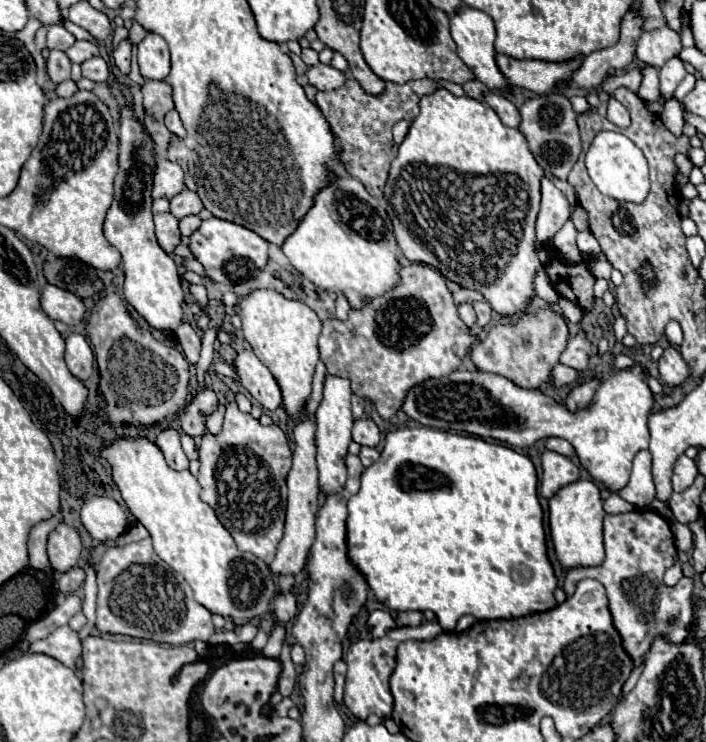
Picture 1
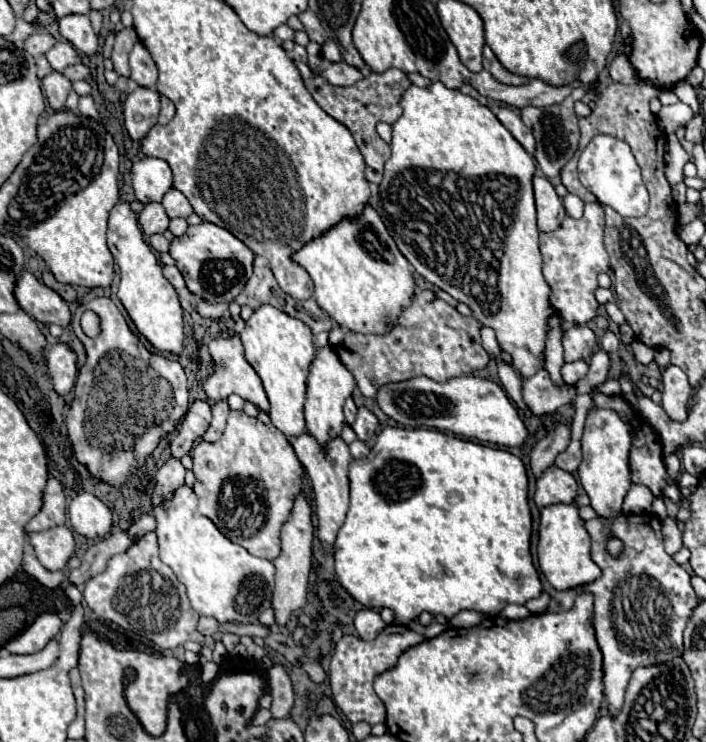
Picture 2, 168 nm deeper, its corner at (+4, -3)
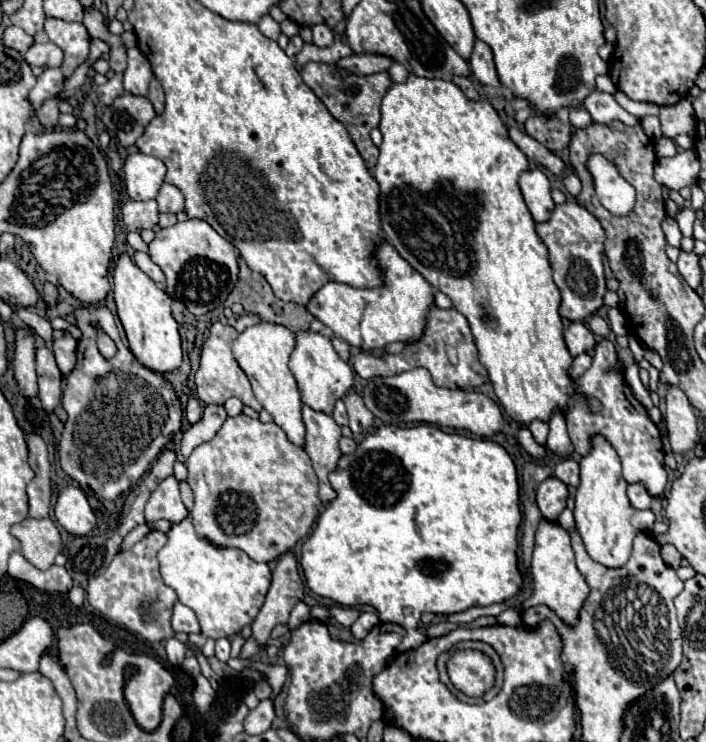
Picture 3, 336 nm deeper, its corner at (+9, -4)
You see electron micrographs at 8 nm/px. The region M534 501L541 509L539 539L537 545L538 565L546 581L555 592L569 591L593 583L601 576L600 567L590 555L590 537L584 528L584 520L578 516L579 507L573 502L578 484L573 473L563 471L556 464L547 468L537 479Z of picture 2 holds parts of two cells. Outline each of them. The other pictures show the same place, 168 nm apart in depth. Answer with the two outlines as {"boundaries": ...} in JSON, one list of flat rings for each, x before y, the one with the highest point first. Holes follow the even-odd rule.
{"boundaries":[[[556,464,547,468,537,479,534,501,539,509,554,504,570,504,577,496,578,484,573,473,563,471]],[[572,502,549,505,543,507,540,512,538,565,555,592,569,591,593,583,602,573,600,567,592,561,590,537,584,528,584,520,578,516,578,511,579,507]]]}

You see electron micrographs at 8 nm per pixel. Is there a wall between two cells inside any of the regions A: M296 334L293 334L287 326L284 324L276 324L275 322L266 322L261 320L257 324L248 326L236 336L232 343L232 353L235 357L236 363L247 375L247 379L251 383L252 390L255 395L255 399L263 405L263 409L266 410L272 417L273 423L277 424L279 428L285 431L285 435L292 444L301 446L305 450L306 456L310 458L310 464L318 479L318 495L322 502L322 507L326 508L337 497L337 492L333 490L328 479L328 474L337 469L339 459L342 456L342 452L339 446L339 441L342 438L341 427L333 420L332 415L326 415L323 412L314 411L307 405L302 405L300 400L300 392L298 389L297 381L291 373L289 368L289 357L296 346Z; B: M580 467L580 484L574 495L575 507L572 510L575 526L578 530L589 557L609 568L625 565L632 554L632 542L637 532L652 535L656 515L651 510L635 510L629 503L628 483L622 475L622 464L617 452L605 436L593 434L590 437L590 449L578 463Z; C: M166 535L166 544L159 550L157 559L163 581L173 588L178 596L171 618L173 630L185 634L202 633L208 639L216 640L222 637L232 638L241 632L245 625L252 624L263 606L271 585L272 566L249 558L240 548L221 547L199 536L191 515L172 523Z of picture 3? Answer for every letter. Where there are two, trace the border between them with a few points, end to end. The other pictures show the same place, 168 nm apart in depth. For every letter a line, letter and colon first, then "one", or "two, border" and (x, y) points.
A: two, border (302, 405), (301, 418), (305, 428), (302, 447)
B: one
C: two, border (178, 601), (186, 605), (194, 613), (202, 632)

